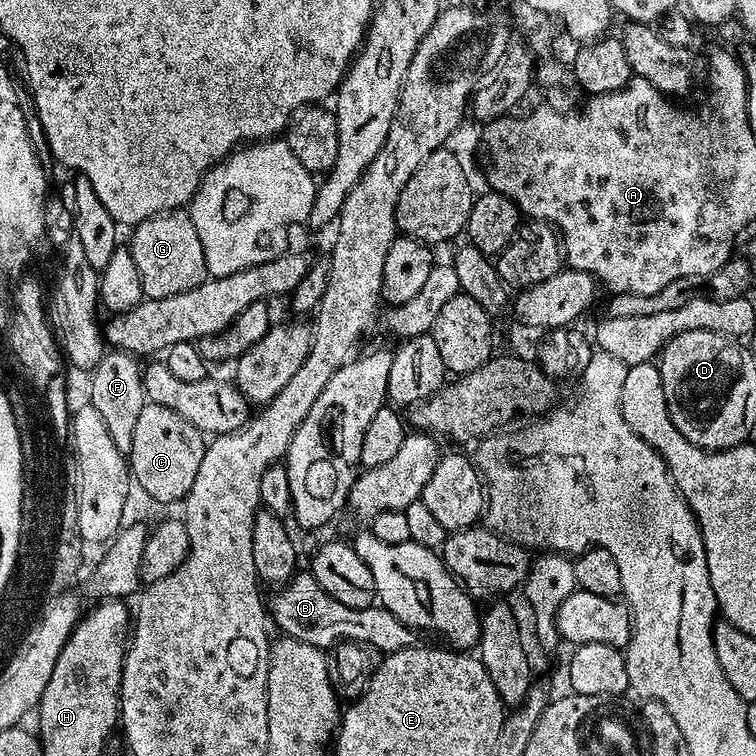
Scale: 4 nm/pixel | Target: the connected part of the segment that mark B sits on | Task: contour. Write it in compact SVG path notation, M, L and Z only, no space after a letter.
M297 571L287 586L281 587L280 592L270 600L270 616L276 619L285 637L301 640L321 650L331 649L341 642L351 642L361 646L371 646L377 653L387 654L403 648L413 647L417 643L417 633L406 627L394 614L385 608L369 606L367 608L351 608L326 594L322 586L312 577L311 571Z

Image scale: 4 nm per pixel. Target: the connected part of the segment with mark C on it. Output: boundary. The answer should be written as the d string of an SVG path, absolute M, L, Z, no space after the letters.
M145 403L142 414L138 414L138 423L134 425L132 449L126 453L135 487L160 504L183 501L194 486L194 478L198 478L205 447L205 433L186 422L182 414L166 410L166 406Z

